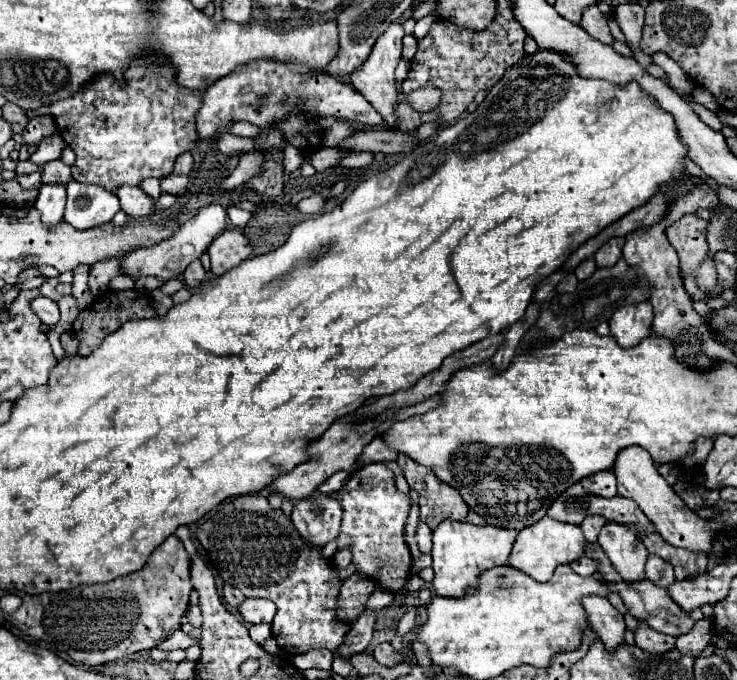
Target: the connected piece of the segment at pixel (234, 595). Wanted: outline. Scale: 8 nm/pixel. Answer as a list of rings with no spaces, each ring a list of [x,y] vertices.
[[[223,584],[223,598],[225,598],[225,600],[227,600],[227,604],[231,604],[233,608],[237,608],[237,606],[245,600],[243,592],[241,592],[239,588],[231,586],[231,584]]]

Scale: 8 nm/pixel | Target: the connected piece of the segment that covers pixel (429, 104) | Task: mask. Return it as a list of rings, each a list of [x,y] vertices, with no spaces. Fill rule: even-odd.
[[[427,86],[419,88],[419,90],[415,90],[415,92],[411,92],[409,96],[407,96],[407,102],[413,106],[413,110],[417,110],[417,112],[431,112],[431,110],[435,110],[435,106],[439,106],[439,102],[441,102],[441,94],[439,94],[439,90],[437,88],[427,88]]]

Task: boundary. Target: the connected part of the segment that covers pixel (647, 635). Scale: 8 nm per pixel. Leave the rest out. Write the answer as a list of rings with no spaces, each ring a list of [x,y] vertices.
[[[639,624],[637,632],[635,632],[635,644],[639,644],[639,648],[643,652],[661,656],[661,654],[675,648],[675,638],[667,636],[667,634],[653,632],[653,628],[649,628],[647,624]]]

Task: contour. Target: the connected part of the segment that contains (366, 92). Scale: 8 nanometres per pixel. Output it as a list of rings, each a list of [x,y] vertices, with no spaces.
[[[391,24],[385,34],[377,40],[377,44],[373,46],[369,58],[365,60],[365,64],[361,64],[359,68],[355,68],[355,72],[351,72],[349,80],[351,84],[363,92],[363,96],[377,108],[377,112],[383,116],[385,120],[385,128],[397,128],[397,116],[395,116],[395,106],[399,100],[399,92],[395,86],[395,68],[401,60],[401,38],[403,38],[403,28],[401,24]]]

